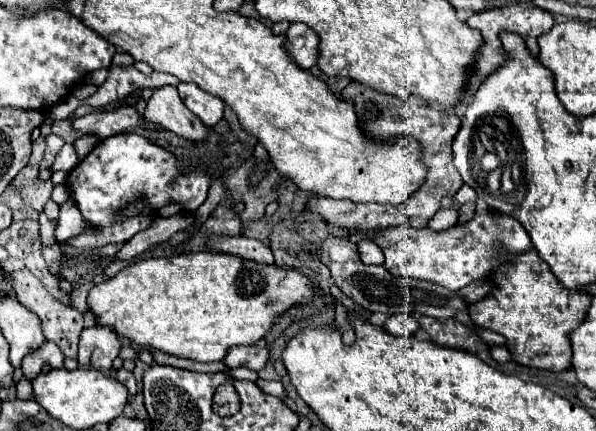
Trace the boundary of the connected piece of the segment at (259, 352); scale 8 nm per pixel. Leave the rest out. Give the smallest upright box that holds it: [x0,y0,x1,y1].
[223,345,267,371]

